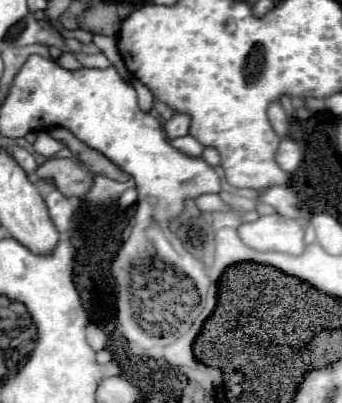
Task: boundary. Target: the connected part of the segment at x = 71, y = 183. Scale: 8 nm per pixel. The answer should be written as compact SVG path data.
M50 158L38 166L36 176L50 180L68 198L82 198L92 184L92 174L72 158Z

